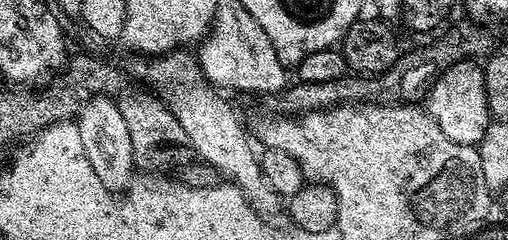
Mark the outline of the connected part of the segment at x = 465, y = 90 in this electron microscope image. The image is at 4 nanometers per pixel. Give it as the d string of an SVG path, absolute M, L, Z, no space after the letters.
M464 59L456 65L449 65L433 80L426 92L427 98L428 115L438 122L442 134L446 134L450 142L462 142L462 146L479 145L490 123L484 69L479 63Z

